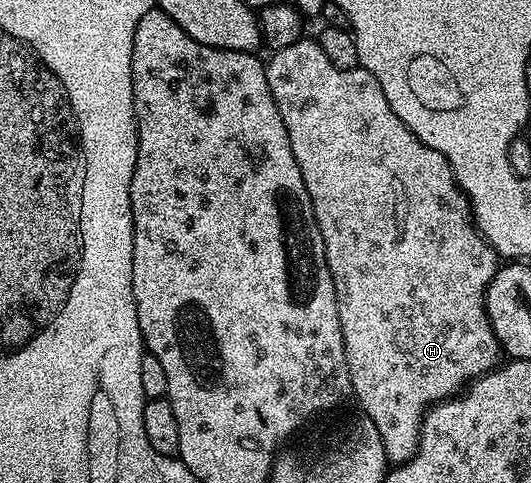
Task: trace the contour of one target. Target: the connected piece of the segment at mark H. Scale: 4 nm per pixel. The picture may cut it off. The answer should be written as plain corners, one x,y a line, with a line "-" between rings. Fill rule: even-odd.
310,37
296,41
296,45
288,45
288,49
275,51
269,57
271,59
266,63
268,89
272,89
272,97
276,101
276,109
280,109
284,129
288,129
292,157
296,157
296,165
300,165
300,173
312,201
320,237
324,237
324,253
336,289
340,329
350,370
350,390
353,398
358,398
358,403
362,406
361,414
370,419
380,432
380,441
384,441
387,460
394,465
406,463
418,447
418,435
422,432
422,419
427,411
435,403
457,396
475,379
494,370
499,362
498,339
492,333
486,316
486,290
492,277
498,272
500,256
479,233
474,217
470,214
470,203
466,194
458,188
450,162
440,153
436,153
436,149
428,149
428,145
424,145
424,141
415,137
412,129
408,129
408,125
404,125
404,121
400,121
400,117
392,113
388,97
384,97
384,89
380,89
380,81
376,81
372,73
368,73
361,65
350,71
336,69
336,65
332,65
332,61
324,57
324,49
320,49
320,45

